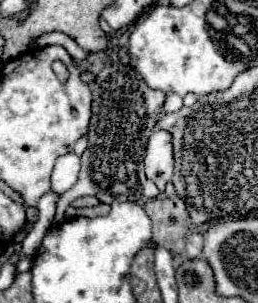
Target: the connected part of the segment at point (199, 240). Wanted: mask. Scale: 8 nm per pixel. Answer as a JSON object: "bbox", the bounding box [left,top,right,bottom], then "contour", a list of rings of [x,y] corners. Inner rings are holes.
{"bbox":[186,233,204,259],"contour":[[[192,233],[186,239],[186,257],[196,259],[202,255],[202,245],[204,245],[204,235],[202,233]]]}

